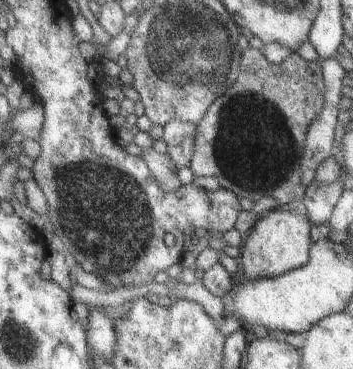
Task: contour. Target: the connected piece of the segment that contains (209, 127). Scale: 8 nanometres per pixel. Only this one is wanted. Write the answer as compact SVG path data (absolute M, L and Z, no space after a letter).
M249 46L244 52L243 72L235 86L215 101L207 116L197 125L199 134L192 170L195 176L217 176L222 187L233 190L240 198L264 196L274 198L281 204L304 201L310 187L310 184L305 185L301 181L307 132L322 112L327 92L321 62L305 60L294 52L283 64L273 64L261 49Z

